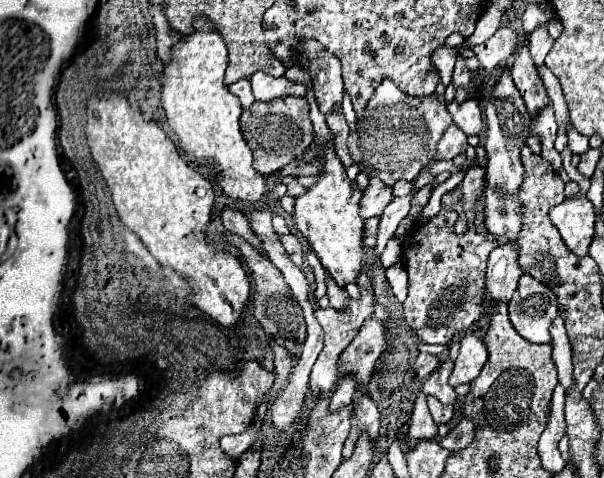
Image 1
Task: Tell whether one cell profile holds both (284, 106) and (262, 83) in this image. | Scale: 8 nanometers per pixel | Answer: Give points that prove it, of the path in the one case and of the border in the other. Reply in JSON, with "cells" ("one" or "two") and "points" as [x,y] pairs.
{"cells":"two","points":[[256,101],[265,102],[271,101],[271,99],[278,99],[279,97],[288,96],[306,97]]}

